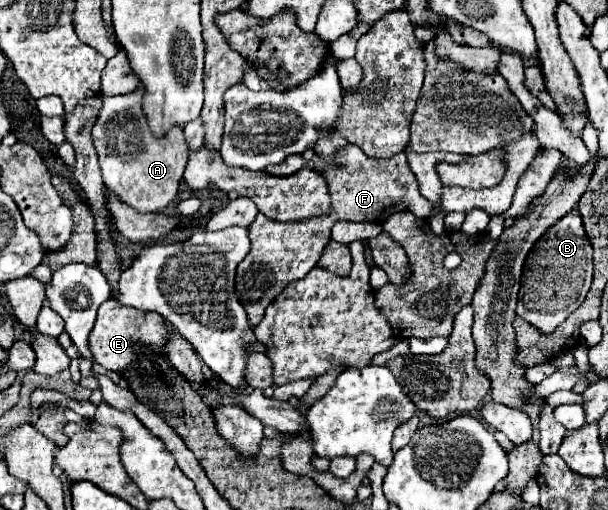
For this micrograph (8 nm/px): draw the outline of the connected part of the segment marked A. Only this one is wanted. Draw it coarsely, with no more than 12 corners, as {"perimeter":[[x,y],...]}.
{"perimeter":[[142,86],[104,96],[104,184],[138,212],[178,194],[184,132],[154,138]]}

